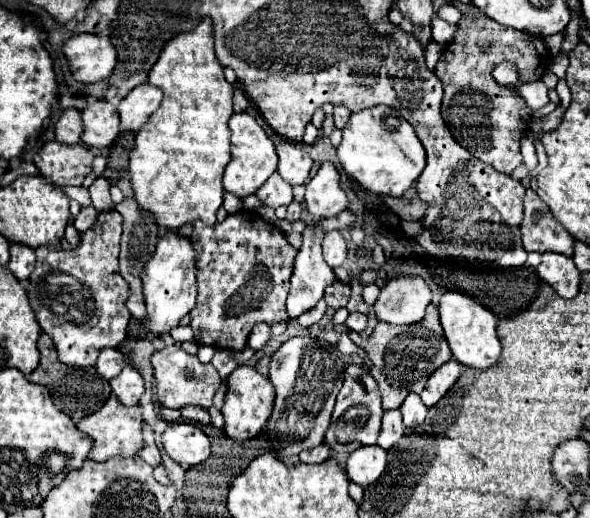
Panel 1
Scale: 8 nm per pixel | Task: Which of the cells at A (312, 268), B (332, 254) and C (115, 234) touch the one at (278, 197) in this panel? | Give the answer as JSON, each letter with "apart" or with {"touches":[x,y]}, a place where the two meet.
{"A":"apart","B":"apart","C":"apart"}

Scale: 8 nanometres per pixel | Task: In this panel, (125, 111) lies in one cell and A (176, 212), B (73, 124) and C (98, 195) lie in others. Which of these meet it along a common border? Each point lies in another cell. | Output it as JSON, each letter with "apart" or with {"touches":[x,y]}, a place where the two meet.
{"A":{"touches":[156,108]},"B":"apart","C":"apart"}

